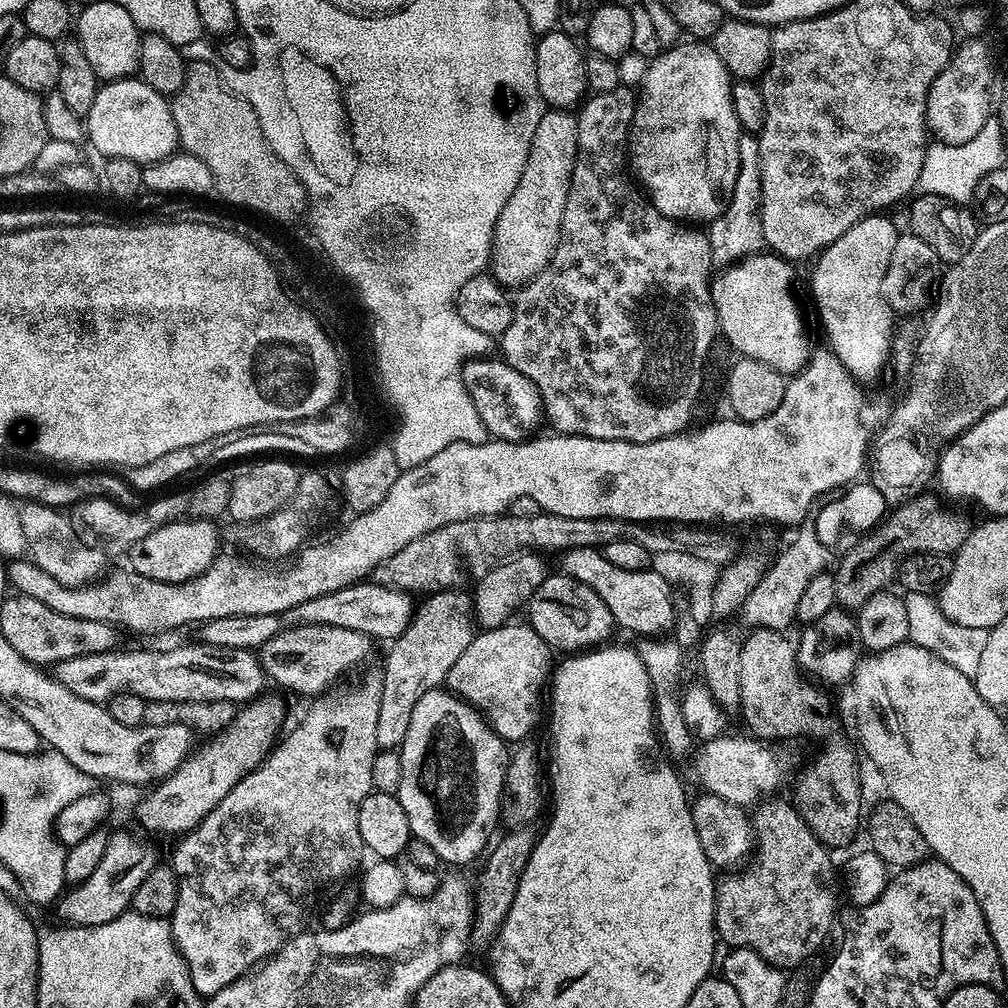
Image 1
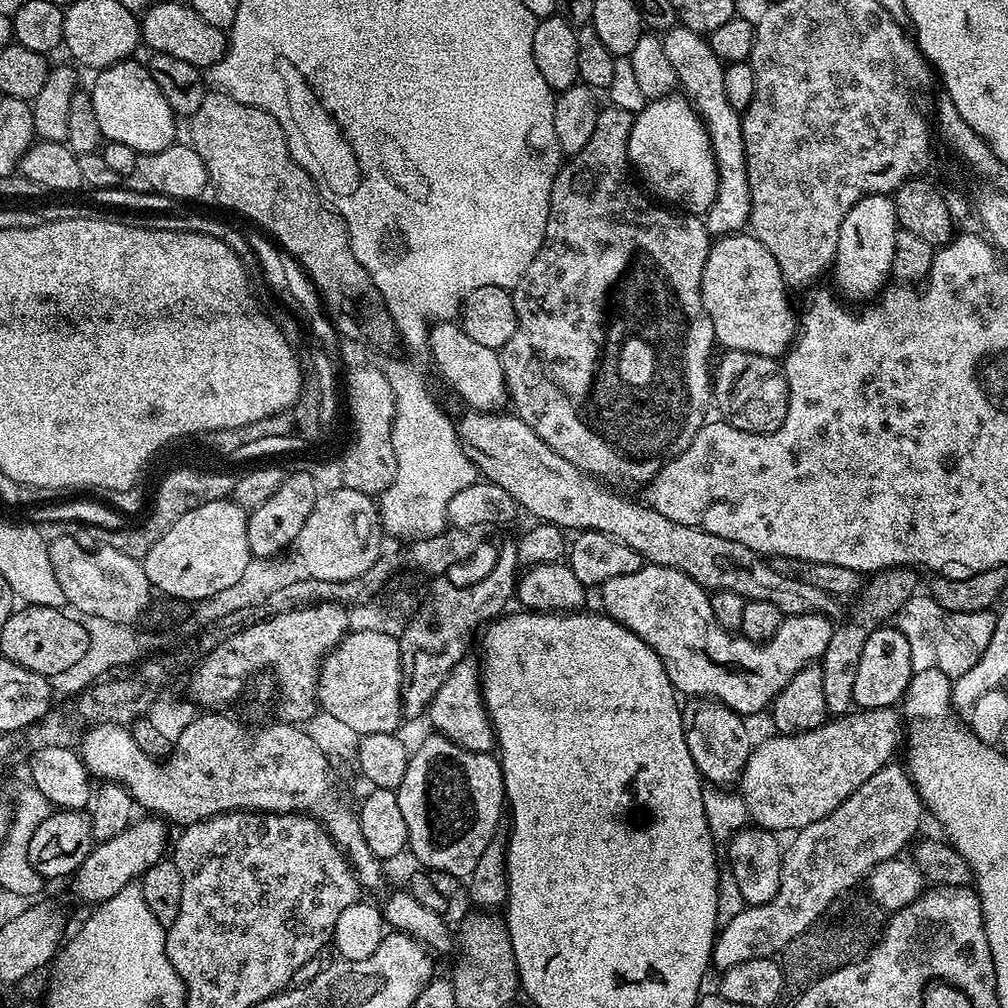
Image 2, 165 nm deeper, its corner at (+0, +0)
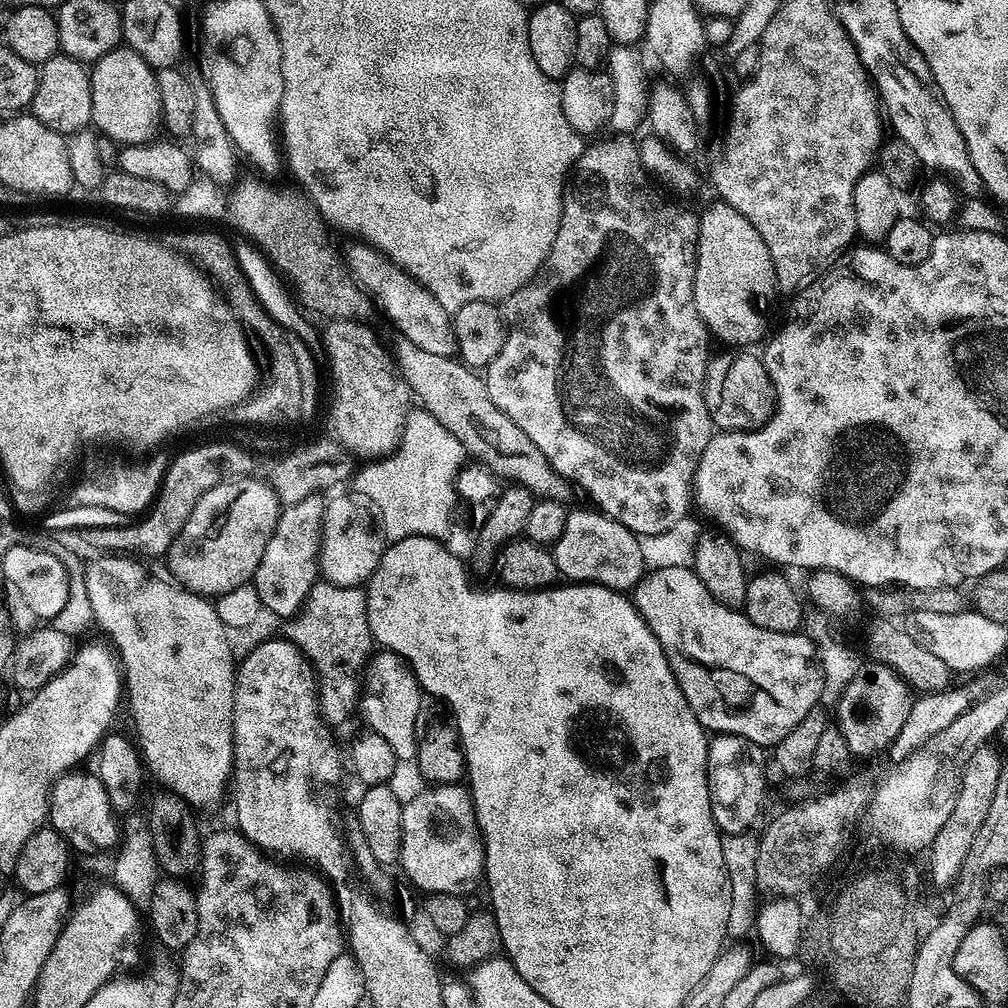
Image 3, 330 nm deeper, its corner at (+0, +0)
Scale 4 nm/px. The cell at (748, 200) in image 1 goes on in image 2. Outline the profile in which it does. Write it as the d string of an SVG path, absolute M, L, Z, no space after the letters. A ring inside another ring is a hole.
M673 26L662 36L666 57L676 71L679 87L689 104L695 108L708 132L708 141L712 147L712 156L716 160L718 190L716 200L708 207L703 217L708 227L709 237L731 236L741 231L752 219L752 199L750 182L746 174L746 154L744 153L744 121L741 113L734 110L726 94L724 81L724 61L714 54L711 43L694 30L683 26Z

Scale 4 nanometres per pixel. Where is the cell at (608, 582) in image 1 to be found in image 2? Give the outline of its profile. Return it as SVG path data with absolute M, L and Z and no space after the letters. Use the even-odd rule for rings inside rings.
M645 563L634 574L610 578L599 585L598 592L604 599L603 611L612 619L625 624L632 632L638 633L657 652L668 670L672 684L681 693L689 692L688 696L692 698L718 700L741 714L760 712L764 707L767 709L796 674L803 668L815 665L823 657L834 631L834 624L831 624L833 621L827 615L810 612L785 618L768 640L750 640L720 625L708 589L682 569L662 564Z

